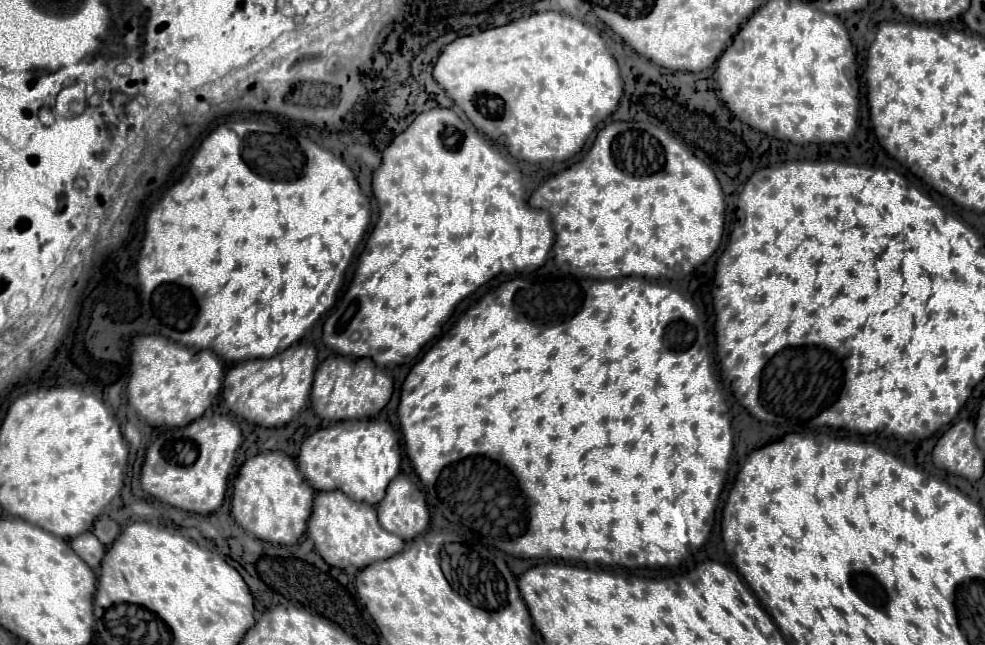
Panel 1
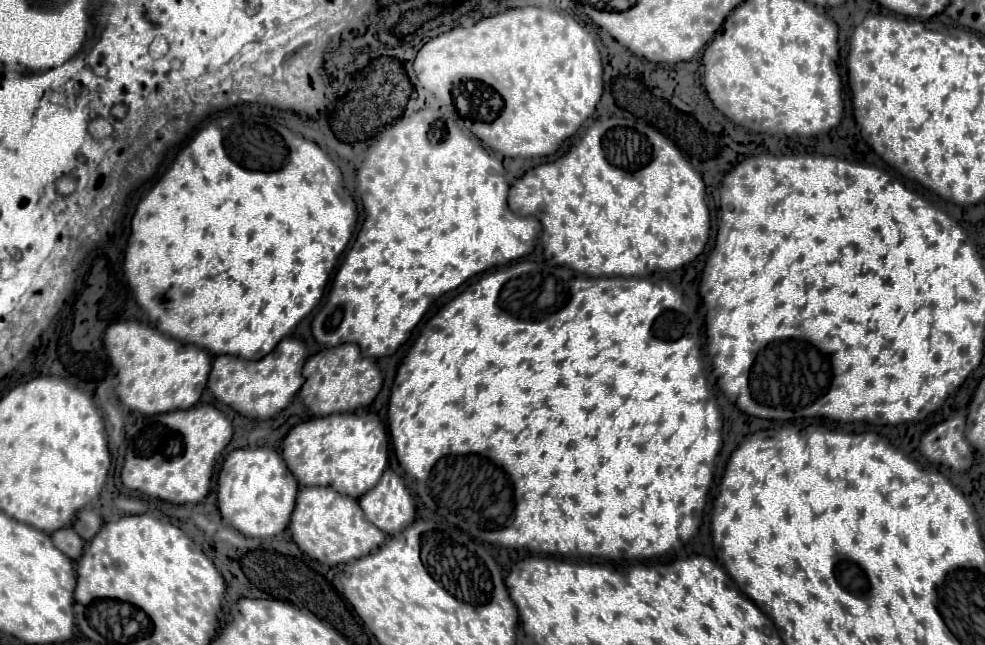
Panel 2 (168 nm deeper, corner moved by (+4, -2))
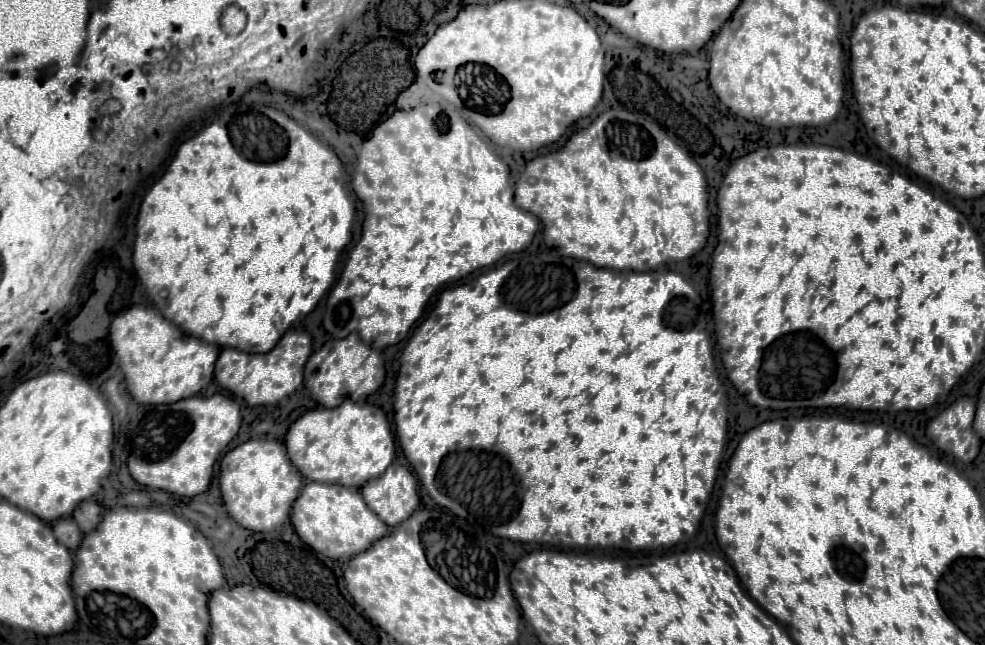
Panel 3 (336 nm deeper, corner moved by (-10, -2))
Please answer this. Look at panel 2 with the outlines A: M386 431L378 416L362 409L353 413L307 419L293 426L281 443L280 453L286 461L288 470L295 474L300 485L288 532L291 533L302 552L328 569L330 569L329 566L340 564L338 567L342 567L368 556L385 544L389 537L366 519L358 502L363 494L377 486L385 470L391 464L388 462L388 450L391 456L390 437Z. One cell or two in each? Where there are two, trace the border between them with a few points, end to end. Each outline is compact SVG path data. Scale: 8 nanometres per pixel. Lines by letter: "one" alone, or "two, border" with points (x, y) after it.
A: two, border (300, 486), (330, 486), (340, 493), (357, 499)

